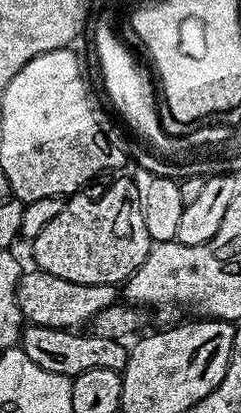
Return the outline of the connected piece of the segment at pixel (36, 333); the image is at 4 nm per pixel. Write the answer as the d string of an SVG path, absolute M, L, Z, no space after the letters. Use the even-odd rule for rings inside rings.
M27 325L20 335L20 348L44 368L44 372L56 372L73 380L80 372L92 372L92 368L108 368L119 372L128 364L130 351L125 341L96 336L93 332L71 332L60 328ZM86 333L86 334L82 334Z

